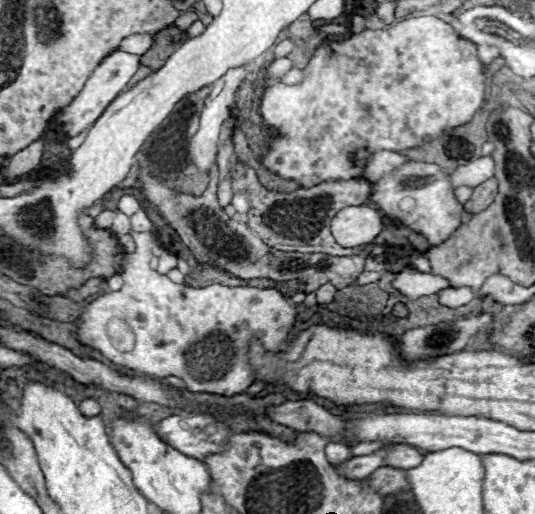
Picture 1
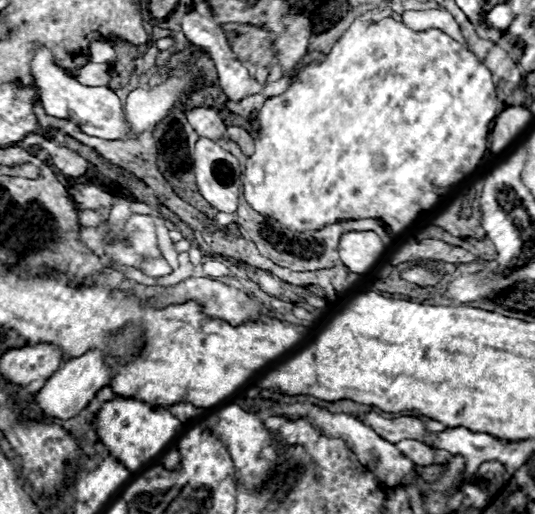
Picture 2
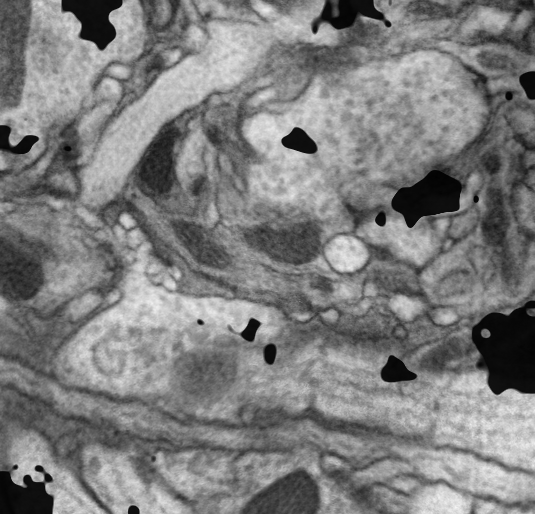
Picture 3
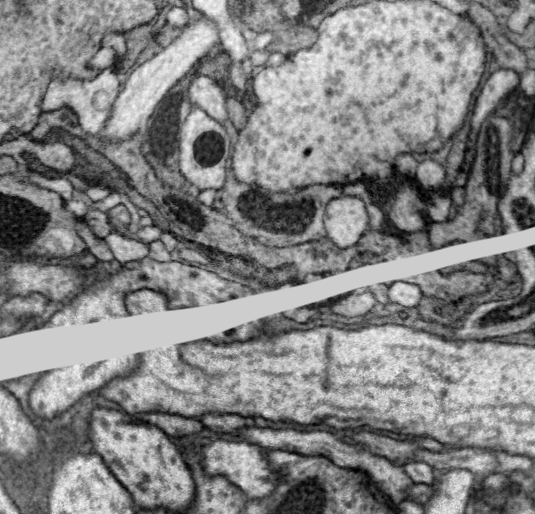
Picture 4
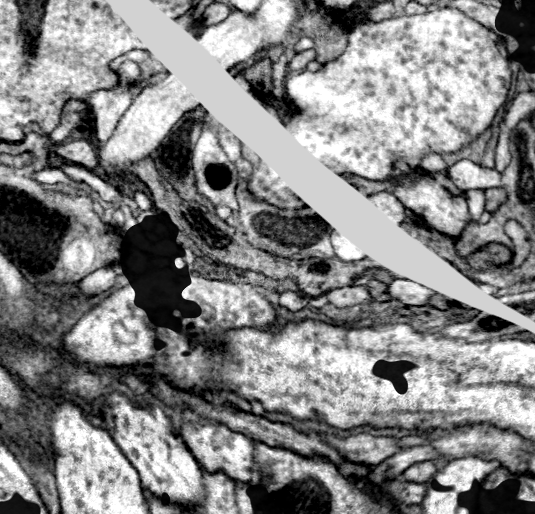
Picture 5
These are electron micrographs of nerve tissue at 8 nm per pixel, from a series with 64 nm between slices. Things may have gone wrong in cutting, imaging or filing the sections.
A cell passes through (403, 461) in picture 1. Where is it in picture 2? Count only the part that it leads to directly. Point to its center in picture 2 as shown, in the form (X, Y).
(418, 452)

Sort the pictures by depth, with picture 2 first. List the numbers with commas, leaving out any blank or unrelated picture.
2, 4, 5, 3, 1

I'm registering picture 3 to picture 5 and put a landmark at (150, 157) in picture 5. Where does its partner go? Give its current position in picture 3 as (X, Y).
(133, 174)

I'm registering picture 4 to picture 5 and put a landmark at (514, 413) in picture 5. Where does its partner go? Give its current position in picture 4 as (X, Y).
(500, 420)

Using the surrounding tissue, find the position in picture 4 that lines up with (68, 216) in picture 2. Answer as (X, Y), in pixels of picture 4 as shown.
(50, 207)

